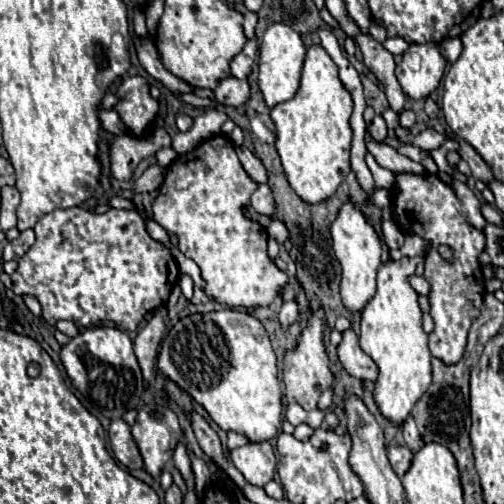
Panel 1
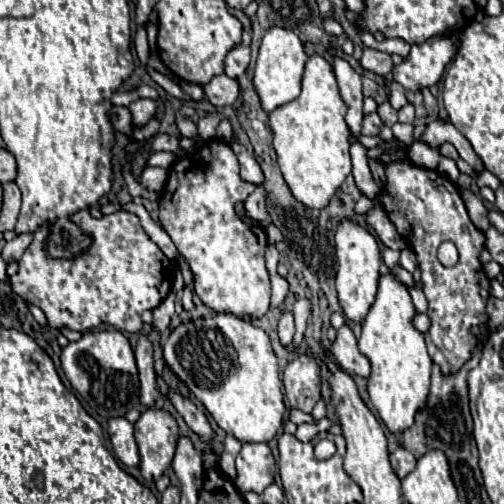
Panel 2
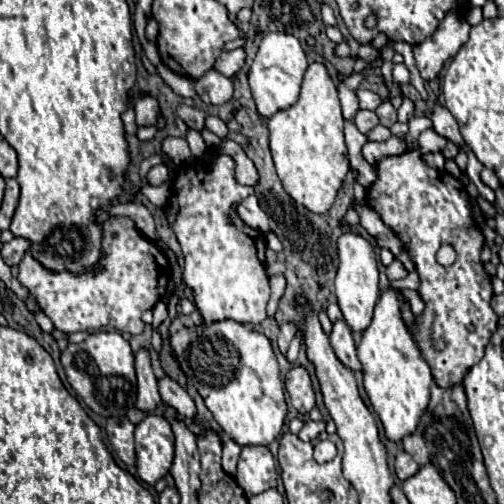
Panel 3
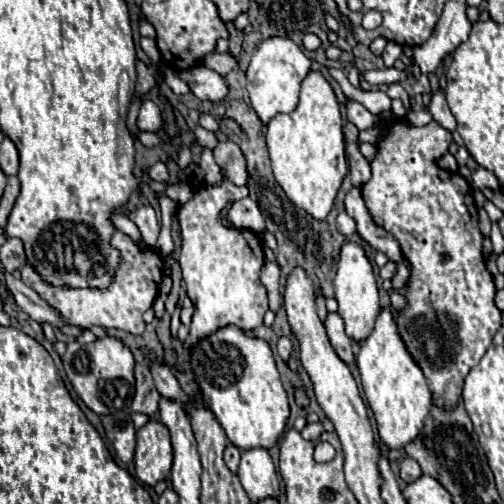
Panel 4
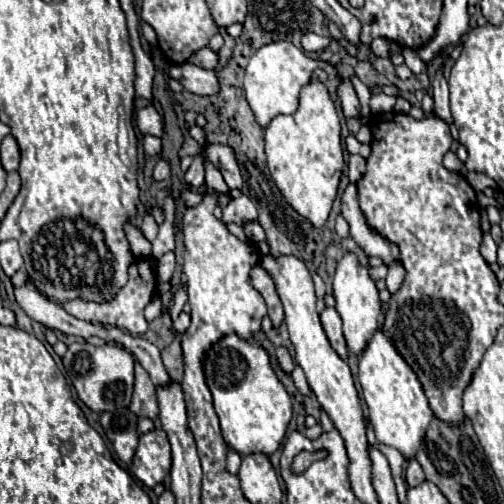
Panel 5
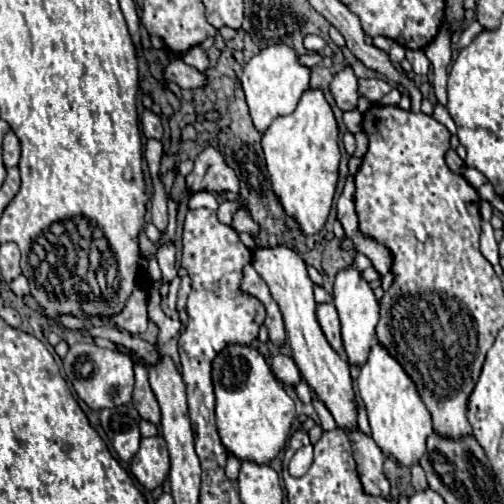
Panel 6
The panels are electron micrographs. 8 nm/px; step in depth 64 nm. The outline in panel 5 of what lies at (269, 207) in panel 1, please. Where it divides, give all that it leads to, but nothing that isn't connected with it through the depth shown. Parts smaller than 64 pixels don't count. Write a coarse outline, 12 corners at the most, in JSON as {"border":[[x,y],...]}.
{"border":[[248,196],[230,200],[222,210],[226,224],[258,222]]}

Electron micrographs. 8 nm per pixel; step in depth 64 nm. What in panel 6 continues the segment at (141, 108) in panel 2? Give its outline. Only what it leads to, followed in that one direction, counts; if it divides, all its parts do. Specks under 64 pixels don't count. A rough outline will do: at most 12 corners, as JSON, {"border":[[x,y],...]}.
{"border":[[152,110],[140,114],[146,138],[162,138],[160,116]]}

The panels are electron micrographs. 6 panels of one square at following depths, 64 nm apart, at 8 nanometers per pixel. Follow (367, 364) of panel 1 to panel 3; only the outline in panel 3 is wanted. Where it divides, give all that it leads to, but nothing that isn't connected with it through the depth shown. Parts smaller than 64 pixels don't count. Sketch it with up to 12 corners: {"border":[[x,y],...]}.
{"border":[[344,320],[334,324],[330,344],[338,360],[362,370],[352,330]]}

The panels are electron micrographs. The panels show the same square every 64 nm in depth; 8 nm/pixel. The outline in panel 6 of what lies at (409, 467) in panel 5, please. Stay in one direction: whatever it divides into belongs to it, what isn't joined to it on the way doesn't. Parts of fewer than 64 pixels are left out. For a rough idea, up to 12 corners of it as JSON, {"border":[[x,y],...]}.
{"border":[[420,464],[410,468],[412,488],[424,490],[428,488],[424,470]]}

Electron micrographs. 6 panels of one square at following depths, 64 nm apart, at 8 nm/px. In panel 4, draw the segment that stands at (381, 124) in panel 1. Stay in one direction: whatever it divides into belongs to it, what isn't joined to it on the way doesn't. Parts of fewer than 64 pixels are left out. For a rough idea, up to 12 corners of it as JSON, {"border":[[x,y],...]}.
{"border":[[348,102],[348,120],[366,130],[378,124],[378,116],[358,102]]}

